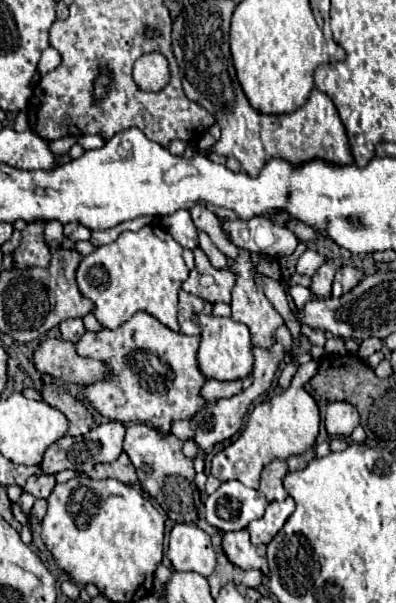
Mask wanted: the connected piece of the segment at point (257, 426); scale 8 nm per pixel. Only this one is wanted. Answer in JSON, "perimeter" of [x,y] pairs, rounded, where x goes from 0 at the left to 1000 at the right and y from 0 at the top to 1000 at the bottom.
{"perimeter":[[[798,597],[758,604],[727,647],[717,647],[712,653],[692,657],[677,667],[641,673],[606,726],[591,730],[576,743],[540,753],[540,760],[535,760],[535,789],[540,793],[551,793],[556,799],[566,799],[576,793],[581,796],[601,793],[611,803],[621,803],[631,809],[652,809],[657,783],[672,769],[682,769],[692,760],[722,763],[727,756],[768,753],[778,743],[793,740],[793,730],[803,723],[803,706],[808,706],[808,683],[803,683],[793,660],[768,647],[768,637],[798,620],[798,614],[803,614]]]}

